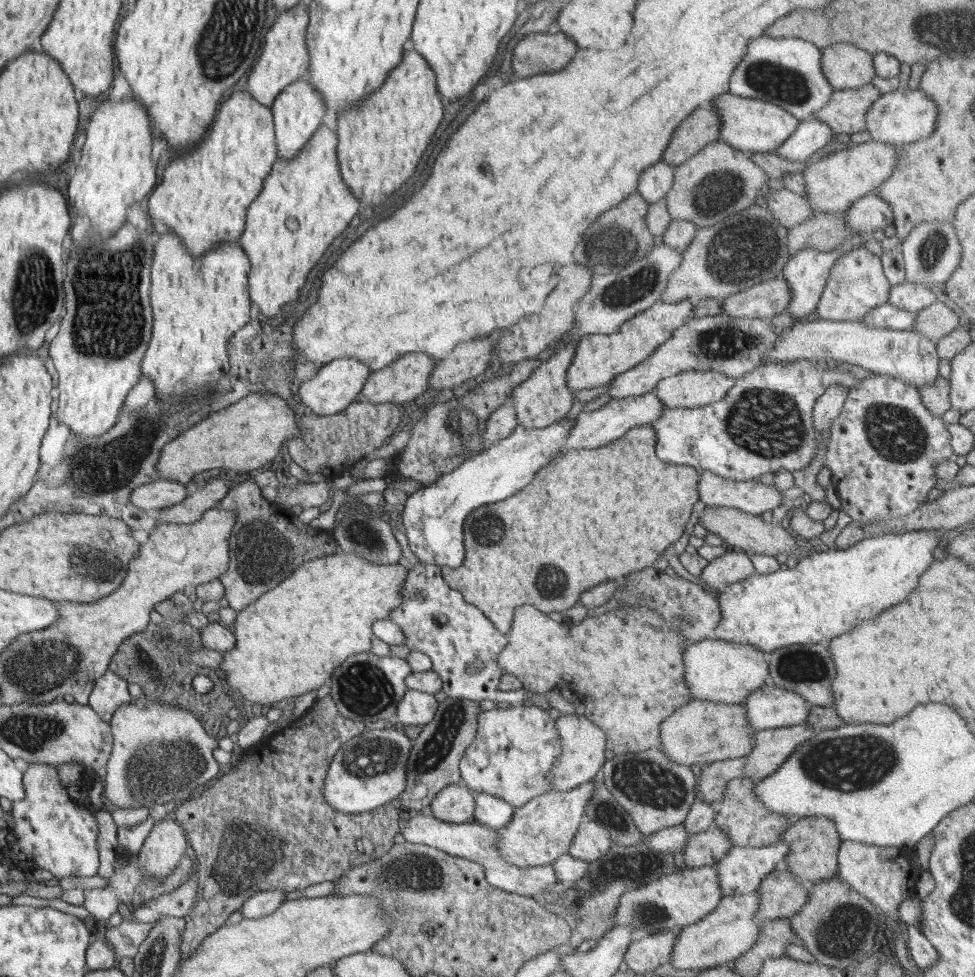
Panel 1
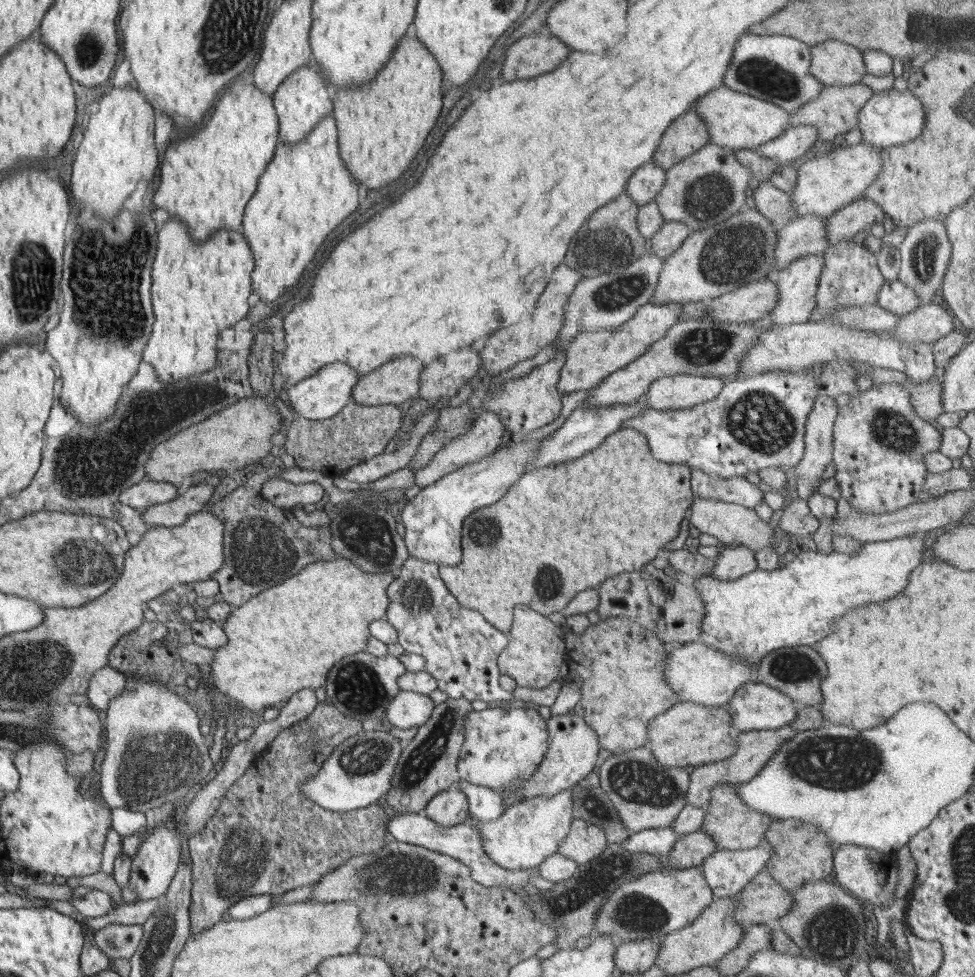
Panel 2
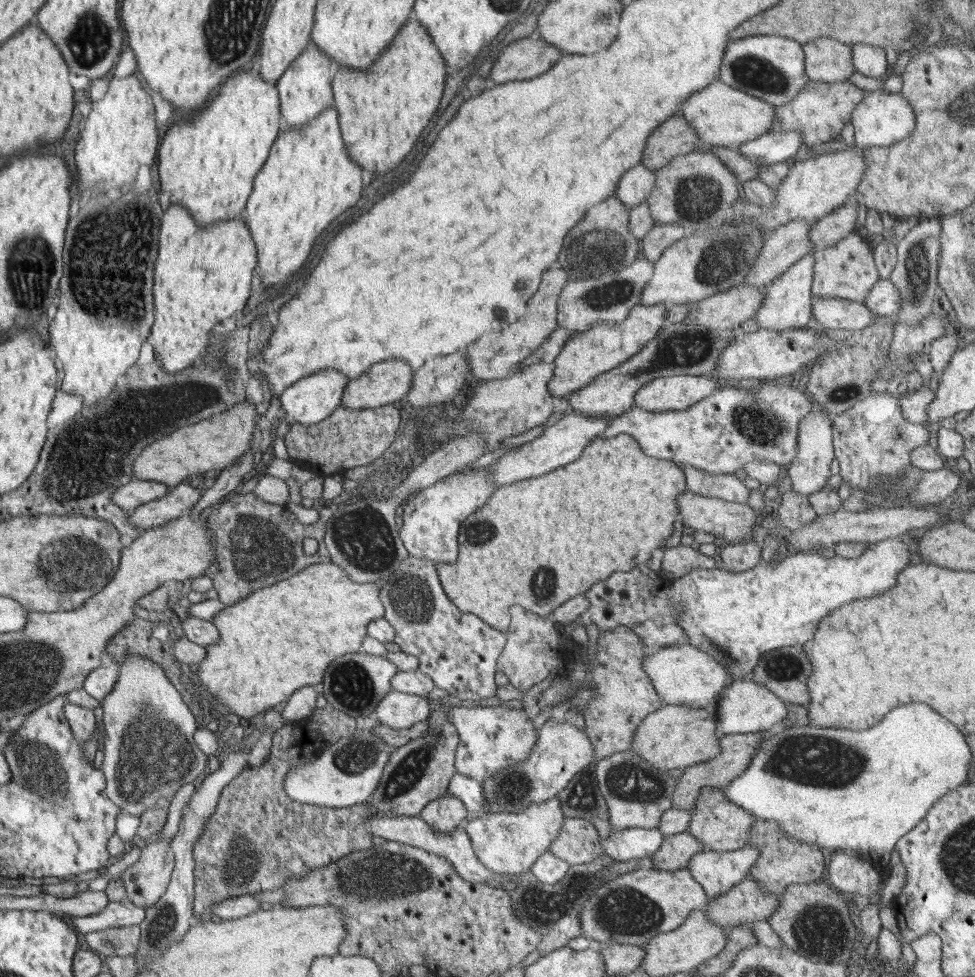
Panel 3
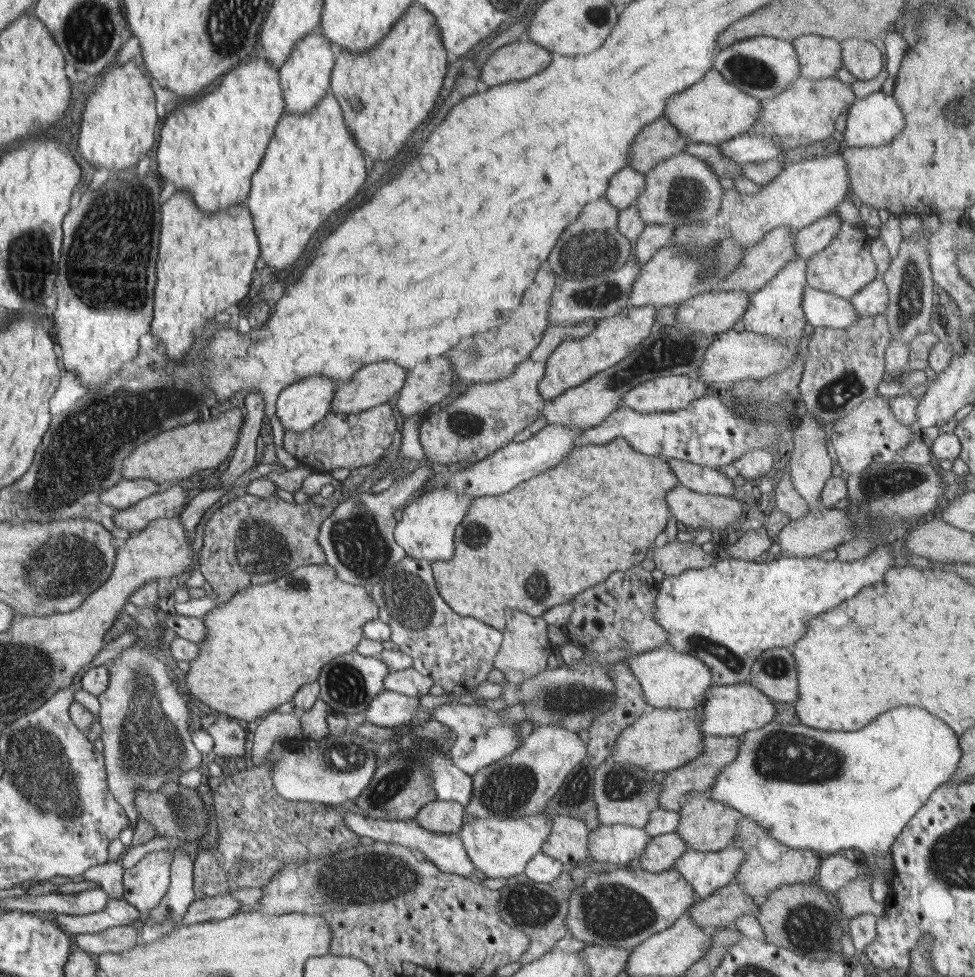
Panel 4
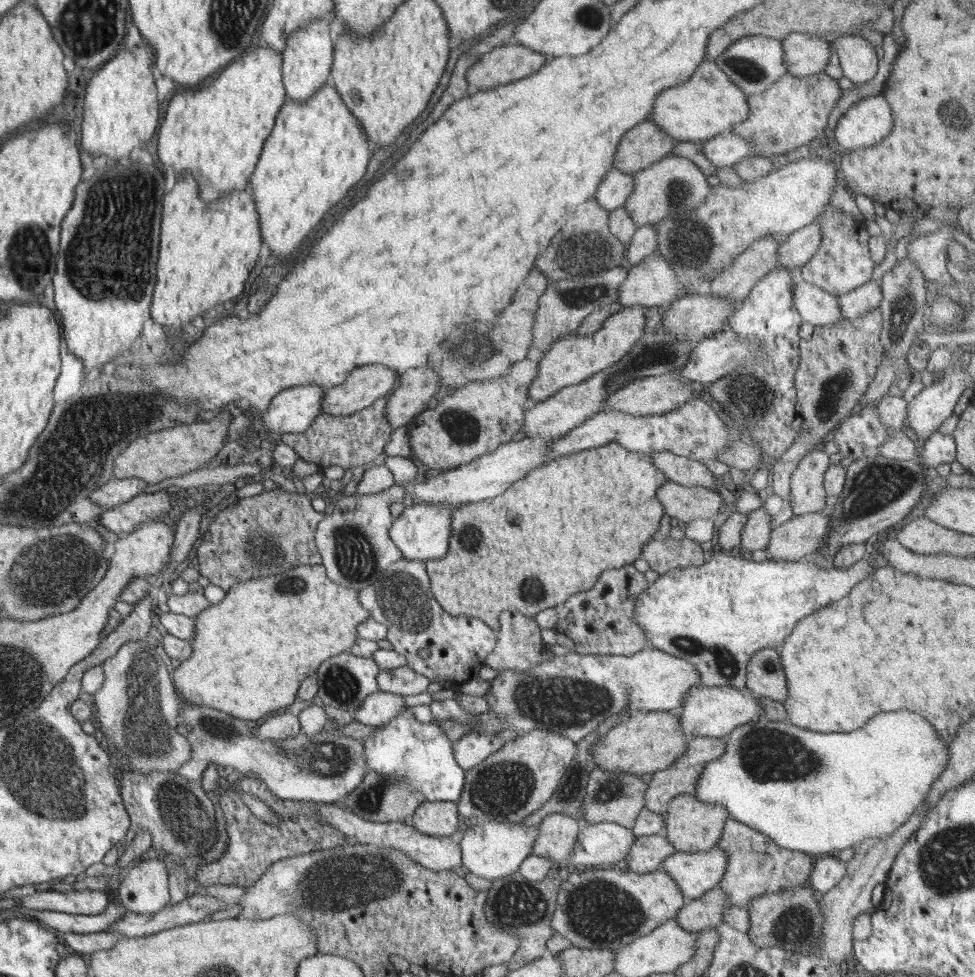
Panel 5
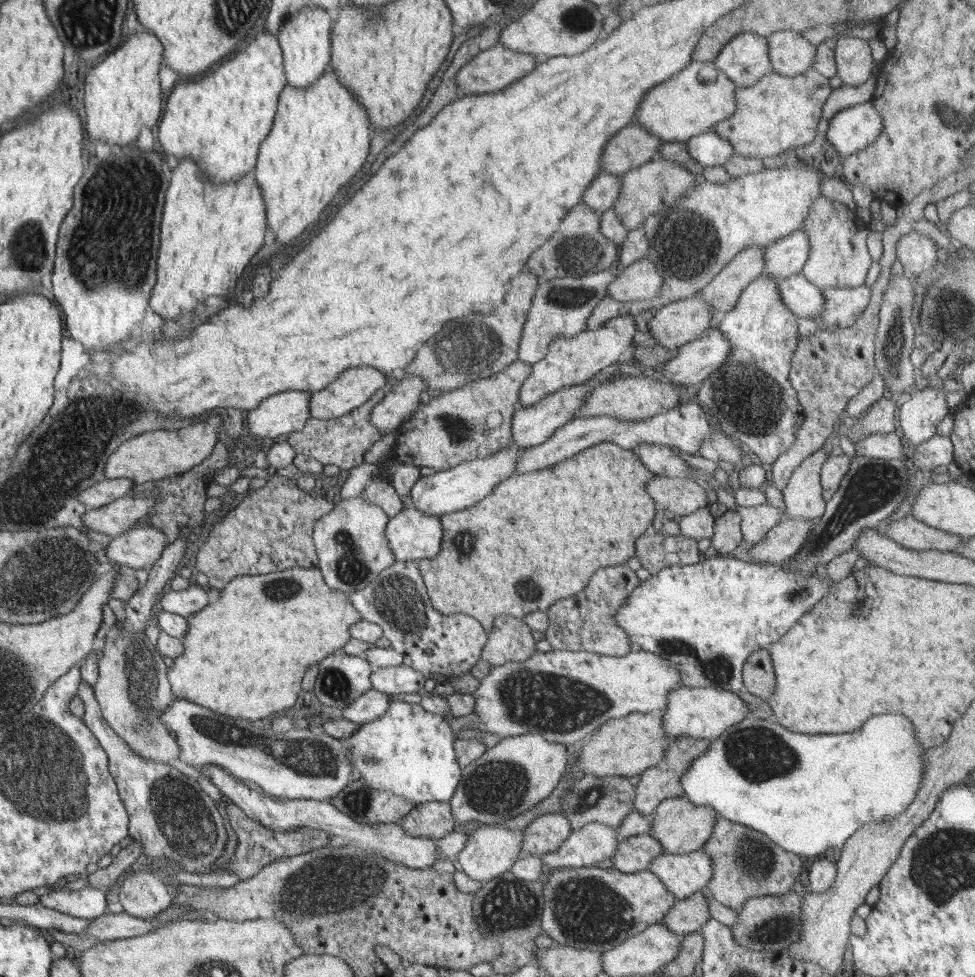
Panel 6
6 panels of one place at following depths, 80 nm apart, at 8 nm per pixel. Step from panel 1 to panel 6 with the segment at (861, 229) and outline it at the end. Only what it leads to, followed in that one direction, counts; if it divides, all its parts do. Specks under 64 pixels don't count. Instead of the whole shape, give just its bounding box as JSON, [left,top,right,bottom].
[764,229,810,280]

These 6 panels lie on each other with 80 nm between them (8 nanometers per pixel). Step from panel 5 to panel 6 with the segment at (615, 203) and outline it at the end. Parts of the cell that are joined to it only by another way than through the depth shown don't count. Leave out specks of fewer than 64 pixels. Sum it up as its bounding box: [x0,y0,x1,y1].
[582,172,623,213]

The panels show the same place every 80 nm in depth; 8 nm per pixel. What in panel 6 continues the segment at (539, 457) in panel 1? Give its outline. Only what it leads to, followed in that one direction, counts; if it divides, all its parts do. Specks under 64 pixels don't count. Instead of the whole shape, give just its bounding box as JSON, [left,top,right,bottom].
[385,507,443,562]

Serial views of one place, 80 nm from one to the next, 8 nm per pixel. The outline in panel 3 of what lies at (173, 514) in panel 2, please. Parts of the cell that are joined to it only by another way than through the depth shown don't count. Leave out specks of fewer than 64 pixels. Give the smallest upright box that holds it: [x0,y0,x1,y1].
[129,482,200,530]

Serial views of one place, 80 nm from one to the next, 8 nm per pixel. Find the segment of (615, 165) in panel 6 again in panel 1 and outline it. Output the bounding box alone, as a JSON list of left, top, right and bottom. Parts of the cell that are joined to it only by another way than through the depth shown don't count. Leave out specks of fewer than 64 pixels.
[661,103,720,168]

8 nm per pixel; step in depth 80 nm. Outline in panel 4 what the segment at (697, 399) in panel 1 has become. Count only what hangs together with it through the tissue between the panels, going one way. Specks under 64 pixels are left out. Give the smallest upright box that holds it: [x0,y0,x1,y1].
[622,376,714,413]

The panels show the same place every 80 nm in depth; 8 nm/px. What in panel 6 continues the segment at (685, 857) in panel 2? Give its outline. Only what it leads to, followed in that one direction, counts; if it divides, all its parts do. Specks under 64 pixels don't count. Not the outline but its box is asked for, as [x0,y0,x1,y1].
[610,833,662,873]

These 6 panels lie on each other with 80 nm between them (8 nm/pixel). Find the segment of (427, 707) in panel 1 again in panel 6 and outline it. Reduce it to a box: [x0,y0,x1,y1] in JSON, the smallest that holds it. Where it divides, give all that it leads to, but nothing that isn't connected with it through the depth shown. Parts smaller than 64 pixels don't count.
[341,689,392,725]

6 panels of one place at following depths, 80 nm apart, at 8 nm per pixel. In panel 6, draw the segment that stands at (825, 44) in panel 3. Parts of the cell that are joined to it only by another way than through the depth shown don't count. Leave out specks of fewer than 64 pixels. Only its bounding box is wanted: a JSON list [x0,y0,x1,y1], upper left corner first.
[767,30,818,77]

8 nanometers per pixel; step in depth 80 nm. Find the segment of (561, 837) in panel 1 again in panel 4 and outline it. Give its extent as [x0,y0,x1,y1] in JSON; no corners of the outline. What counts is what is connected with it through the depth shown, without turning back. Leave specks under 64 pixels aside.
[460,807,553,878]

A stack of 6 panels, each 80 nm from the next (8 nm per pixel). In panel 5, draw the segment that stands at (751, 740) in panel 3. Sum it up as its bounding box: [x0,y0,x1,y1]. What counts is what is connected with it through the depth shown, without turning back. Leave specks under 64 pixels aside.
[645,737,725,813]

